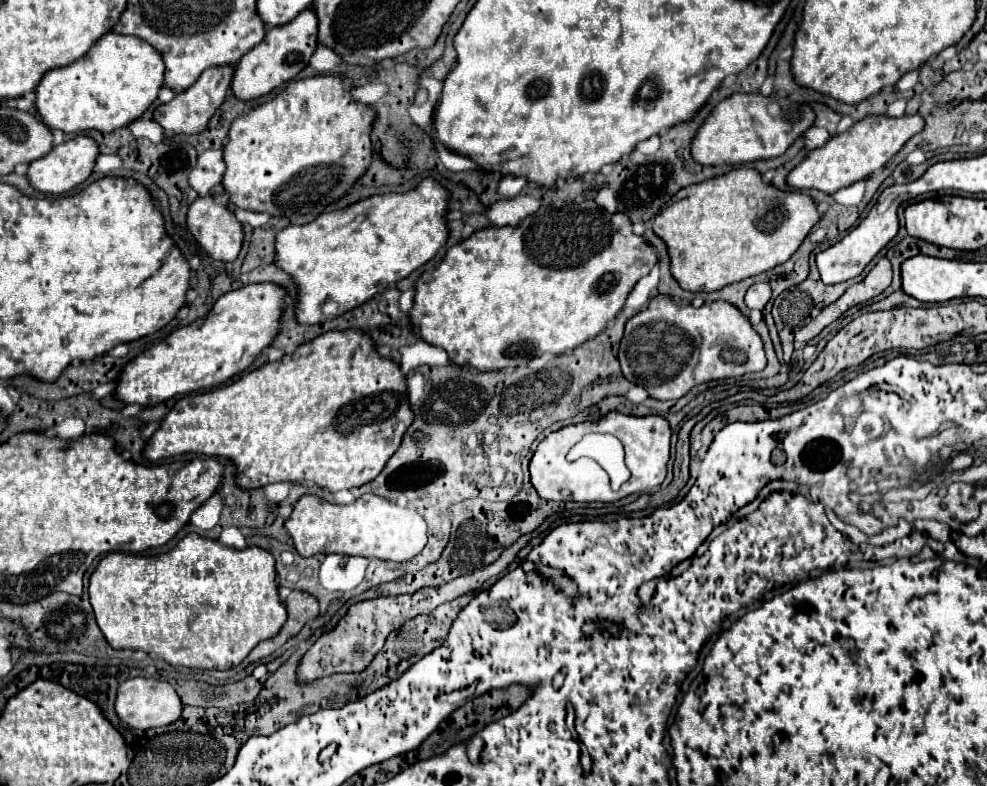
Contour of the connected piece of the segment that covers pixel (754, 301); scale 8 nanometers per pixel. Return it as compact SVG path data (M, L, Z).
M755 283L745 293L745 305L749 309L763 309L771 299L769 283Z

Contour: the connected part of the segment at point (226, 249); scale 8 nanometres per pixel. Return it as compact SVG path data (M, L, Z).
M211 195L195 199L187 211L187 229L201 245L201 249L215 261L235 261L241 243L243 227L235 215L213 201Z

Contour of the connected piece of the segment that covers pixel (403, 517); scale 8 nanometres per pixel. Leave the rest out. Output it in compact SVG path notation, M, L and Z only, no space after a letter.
M373 493L361 495L351 505L333 505L315 495L303 495L293 505L293 513L285 521L285 529L301 557L339 553L349 557L359 555L367 559L407 561L427 543L427 523L417 511L401 509Z

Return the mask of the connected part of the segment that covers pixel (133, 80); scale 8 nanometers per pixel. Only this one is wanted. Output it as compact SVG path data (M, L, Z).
M109 31L93 43L83 59L67 67L49 69L41 77L35 89L37 117L49 129L63 133L83 133L89 129L109 133L129 125L149 109L163 87L163 71L161 55L157 55L157 49L149 47L149 43Z

